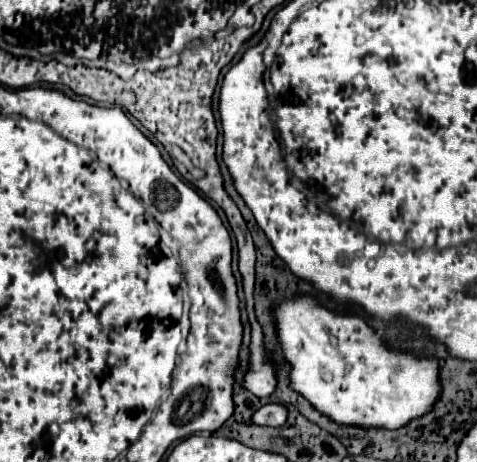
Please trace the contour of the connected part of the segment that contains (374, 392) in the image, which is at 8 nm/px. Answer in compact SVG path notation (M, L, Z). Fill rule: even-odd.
M292 298L276 308L276 332L292 366L292 388L334 422L394 430L430 412L440 394L438 364L388 350L362 316L330 312L314 298Z

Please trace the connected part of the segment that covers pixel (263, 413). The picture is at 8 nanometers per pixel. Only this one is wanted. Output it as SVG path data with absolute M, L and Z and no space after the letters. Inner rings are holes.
M266 404L254 414L254 424L260 426L282 426L288 418L288 410L282 404Z

